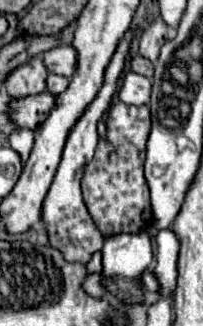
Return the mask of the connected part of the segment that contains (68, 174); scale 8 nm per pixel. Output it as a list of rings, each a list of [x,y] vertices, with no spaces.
[[[127,29],[125,35],[121,37],[119,45],[117,45],[117,51],[113,53],[113,57],[111,57],[111,61],[109,61],[109,65],[105,69],[105,79],[103,79],[103,85],[101,85],[97,97],[93,99],[93,103],[89,103],[89,107],[83,111],[83,115],[71,127],[71,131],[67,135],[63,155],[61,155],[59,169],[57,169],[55,179],[51,183],[51,189],[49,189],[49,193],[47,193],[45,201],[43,201],[43,219],[49,225],[49,243],[53,247],[61,249],[67,261],[87,263],[91,259],[91,255],[103,247],[103,241],[105,241],[103,235],[97,231],[97,227],[93,227],[93,219],[91,219],[91,215],[89,215],[89,211],[87,211],[87,207],[83,203],[81,177],[83,177],[83,171],[85,171],[87,163],[93,159],[93,153],[95,153],[95,147],[97,147],[97,141],[99,141],[97,123],[103,119],[103,115],[109,109],[111,99],[113,99],[113,95],[117,91],[117,81],[119,81],[119,75],[125,69],[125,59],[129,55],[129,47],[131,47],[133,37],[135,37],[135,29]]]

